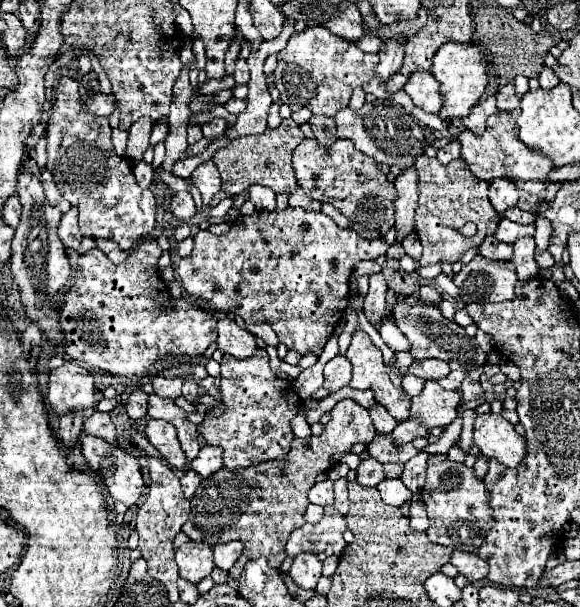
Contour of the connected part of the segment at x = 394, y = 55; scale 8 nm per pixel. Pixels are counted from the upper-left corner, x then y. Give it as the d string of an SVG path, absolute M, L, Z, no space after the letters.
M396 37L384 39L384 43L382 43L380 51L378 51L378 57L380 57L380 63L376 67L376 73L386 81L388 77L392 77L402 67L404 45Z

